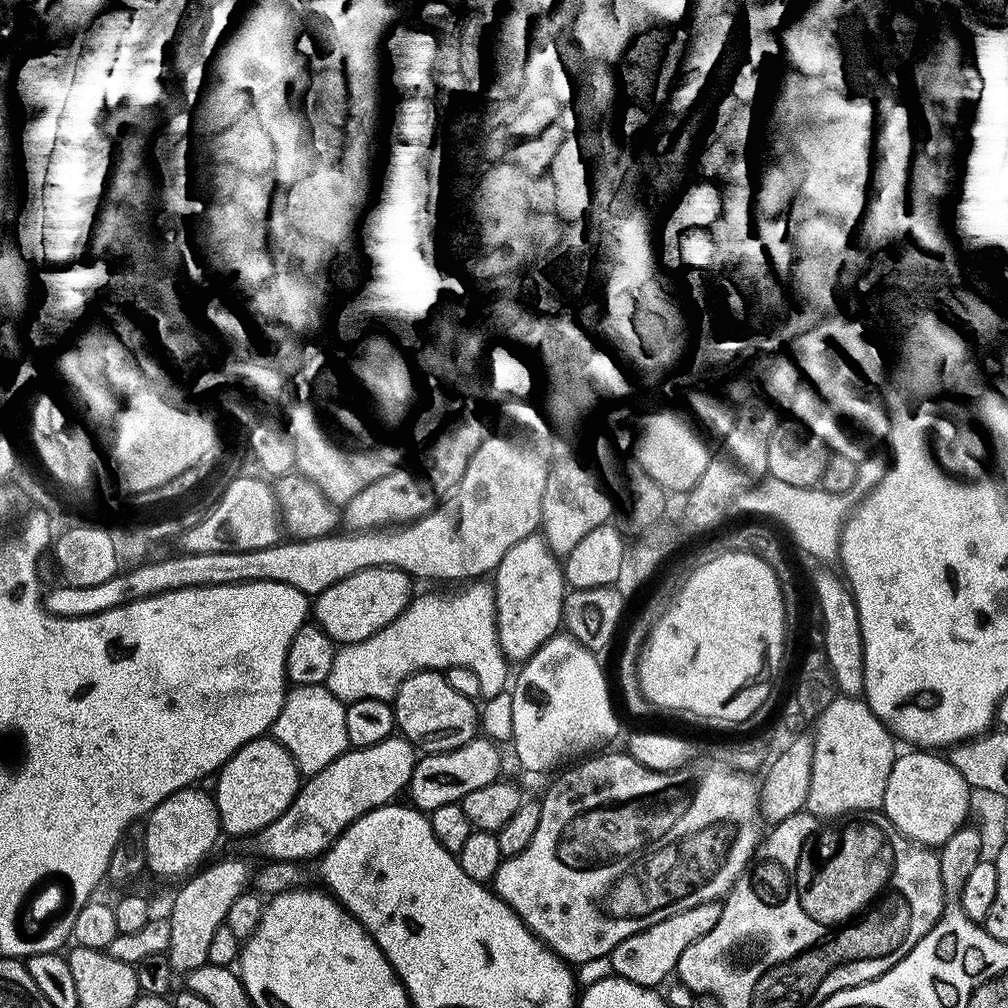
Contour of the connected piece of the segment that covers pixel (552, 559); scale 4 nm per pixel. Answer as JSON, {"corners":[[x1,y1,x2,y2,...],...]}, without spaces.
{"corners":[[543,535,522,538,502,558,494,573,497,640,508,662,529,660,549,638,561,631,564,618,564,569]]}

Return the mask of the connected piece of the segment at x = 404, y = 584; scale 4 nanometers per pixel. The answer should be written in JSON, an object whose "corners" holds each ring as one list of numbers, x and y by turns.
{"corners":[[367,568,334,582,322,590,314,600,314,620,332,643,341,646,360,643,371,635,378,634,383,627,389,626,404,610,414,596,413,577,401,568]]}

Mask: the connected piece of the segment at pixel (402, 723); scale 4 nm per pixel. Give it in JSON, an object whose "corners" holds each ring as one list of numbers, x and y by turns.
{"corners":[[443,671,410,674,398,686,391,705,395,712,395,727,399,735,405,740,411,740,413,748,421,753,449,752,477,739,480,728,477,701,454,690]]}

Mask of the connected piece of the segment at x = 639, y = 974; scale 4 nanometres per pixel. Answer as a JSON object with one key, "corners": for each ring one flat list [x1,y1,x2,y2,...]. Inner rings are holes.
{"corners":[[720,900,702,902,690,910,682,910,670,918,662,918,662,922,654,922,646,930,638,930,638,934,630,934,618,946,614,946,611,952,612,971,621,976,626,982,634,982,643,988,656,988,669,975,675,973,678,966,678,958,682,958,686,946,698,942,702,934,710,934,722,914]]}

